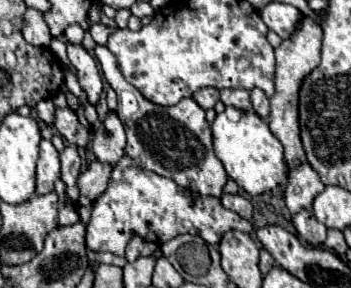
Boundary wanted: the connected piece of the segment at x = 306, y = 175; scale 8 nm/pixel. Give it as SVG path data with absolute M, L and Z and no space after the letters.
M300 163L290 167L288 171L288 185L284 191L284 201L290 213L298 213L300 209L310 209L314 197L324 189L318 173L312 169L310 163Z

